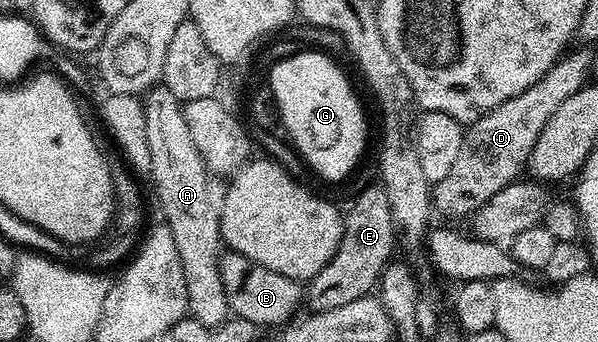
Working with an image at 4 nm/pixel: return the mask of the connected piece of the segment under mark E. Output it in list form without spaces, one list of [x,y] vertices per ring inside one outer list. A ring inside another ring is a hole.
[[[374,184],[356,195],[351,210],[346,210],[343,238],[333,259],[329,259],[306,286],[305,301],[308,306],[311,304],[311,313],[330,311],[368,296],[378,286],[383,268],[392,260],[397,234],[389,211],[389,195],[385,195],[382,184]]]

